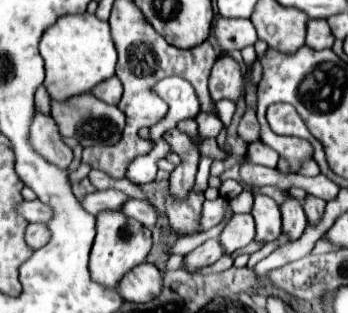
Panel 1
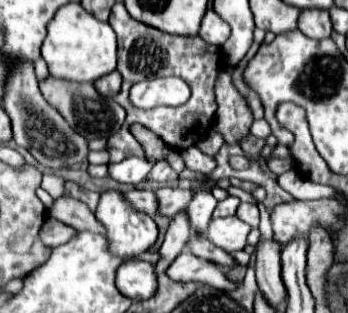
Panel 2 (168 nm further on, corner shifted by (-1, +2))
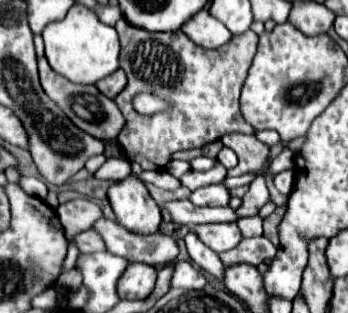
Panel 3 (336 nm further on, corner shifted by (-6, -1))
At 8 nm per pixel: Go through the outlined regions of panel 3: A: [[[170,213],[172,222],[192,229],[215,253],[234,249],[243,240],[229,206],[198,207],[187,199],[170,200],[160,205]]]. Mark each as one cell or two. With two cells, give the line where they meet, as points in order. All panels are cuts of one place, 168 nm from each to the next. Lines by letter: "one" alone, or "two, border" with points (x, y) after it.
A: two, border (234, 222), (206, 222), (191, 228)

